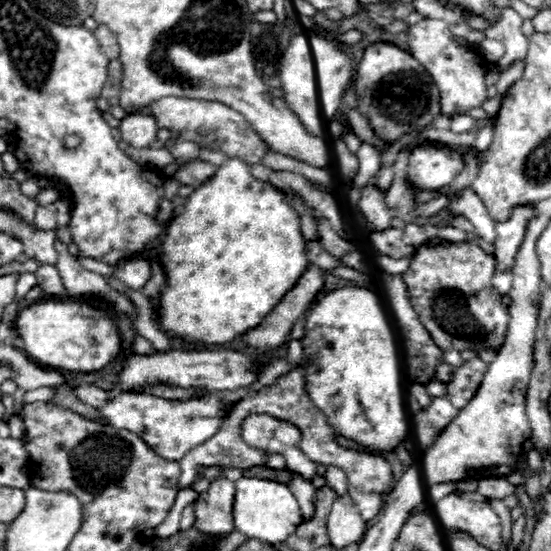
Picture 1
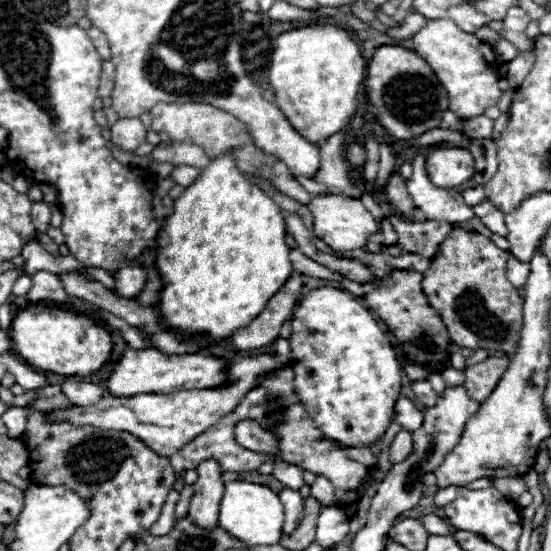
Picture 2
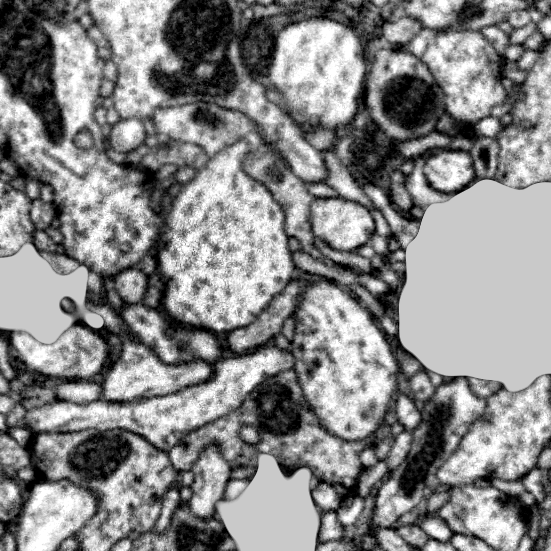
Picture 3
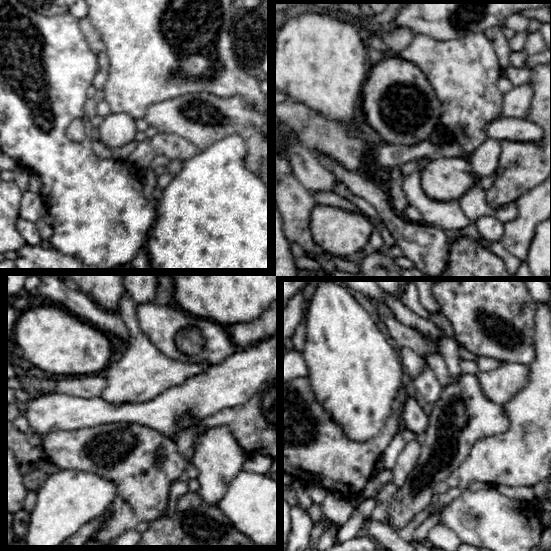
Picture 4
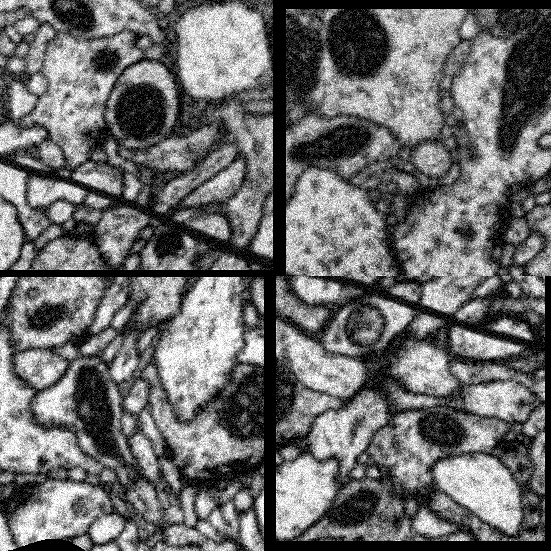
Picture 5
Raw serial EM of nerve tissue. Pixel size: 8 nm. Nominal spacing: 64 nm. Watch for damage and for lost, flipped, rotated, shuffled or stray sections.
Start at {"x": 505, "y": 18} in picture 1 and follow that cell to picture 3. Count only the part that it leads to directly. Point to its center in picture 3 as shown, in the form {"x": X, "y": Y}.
{"x": 519, "y": 19}

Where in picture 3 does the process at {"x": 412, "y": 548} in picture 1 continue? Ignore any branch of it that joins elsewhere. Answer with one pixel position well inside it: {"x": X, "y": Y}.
{"x": 413, "y": 535}

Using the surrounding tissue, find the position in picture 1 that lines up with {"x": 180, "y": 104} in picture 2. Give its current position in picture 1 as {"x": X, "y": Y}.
{"x": 191, "y": 102}

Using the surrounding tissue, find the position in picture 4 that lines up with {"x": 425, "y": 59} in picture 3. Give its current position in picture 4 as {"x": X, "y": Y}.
{"x": 423, "y": 63}

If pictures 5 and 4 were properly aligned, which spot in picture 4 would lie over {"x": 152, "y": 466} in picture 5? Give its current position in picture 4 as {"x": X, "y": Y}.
{"x": 396, "y": 477}

